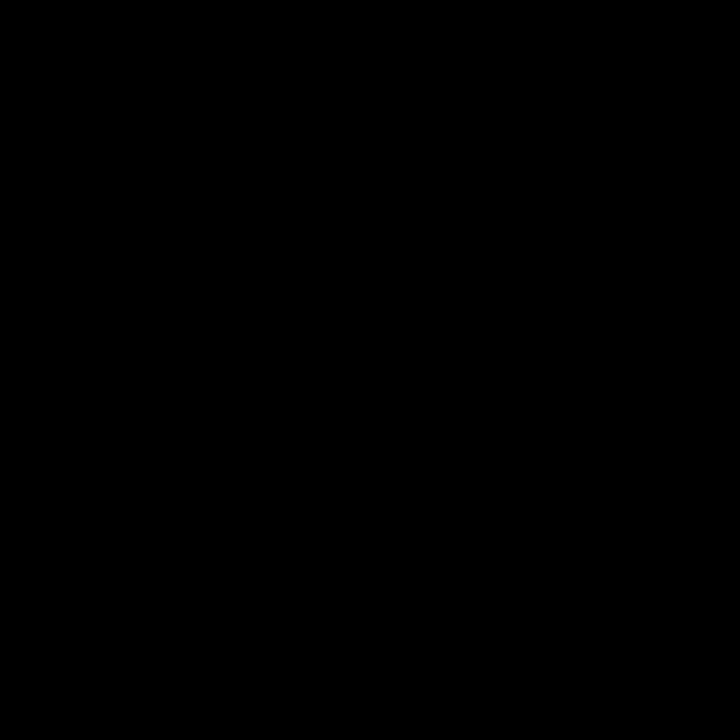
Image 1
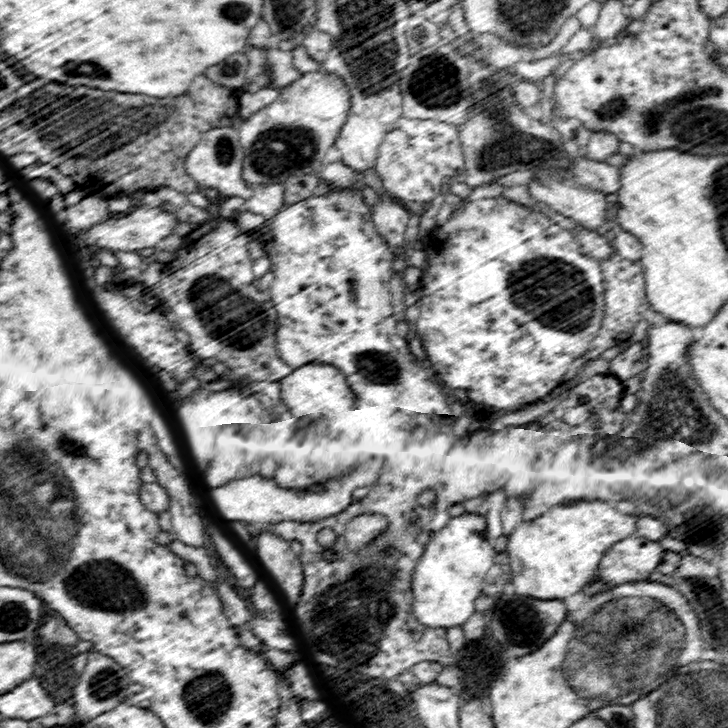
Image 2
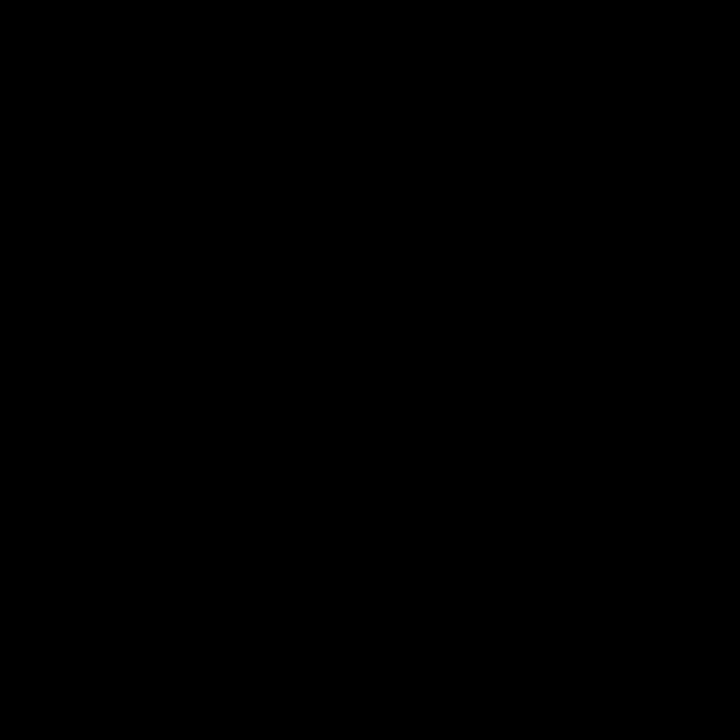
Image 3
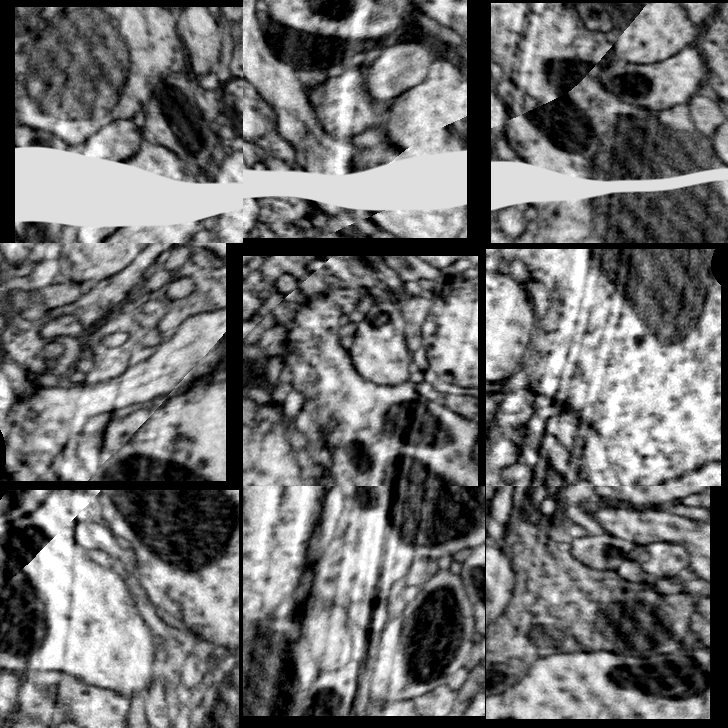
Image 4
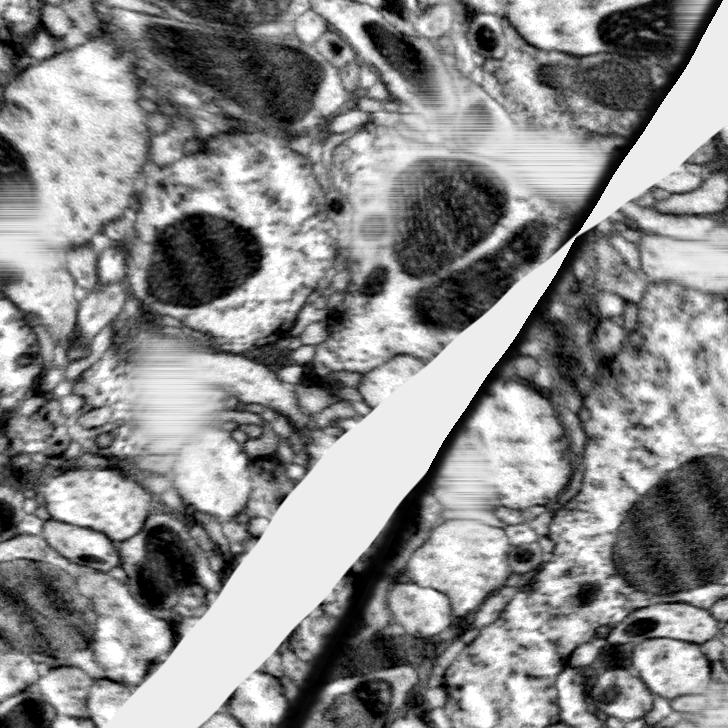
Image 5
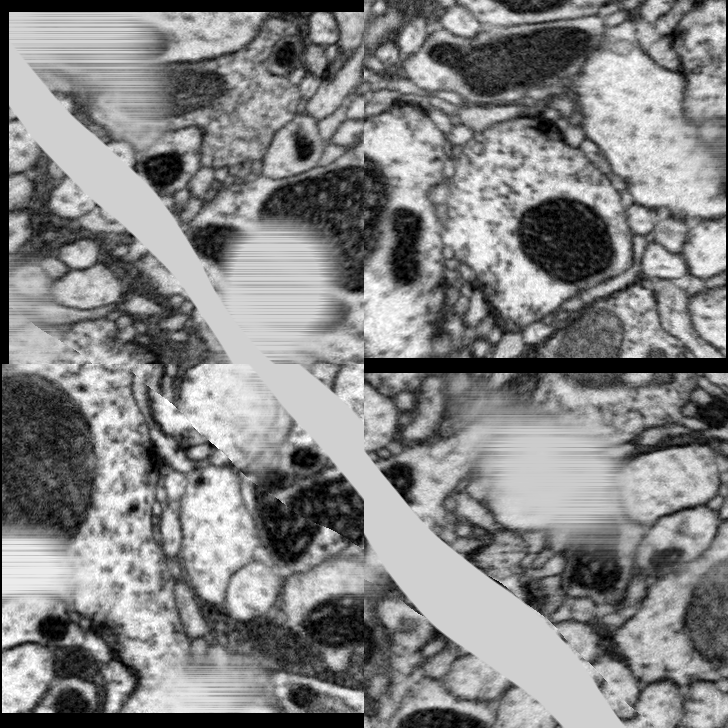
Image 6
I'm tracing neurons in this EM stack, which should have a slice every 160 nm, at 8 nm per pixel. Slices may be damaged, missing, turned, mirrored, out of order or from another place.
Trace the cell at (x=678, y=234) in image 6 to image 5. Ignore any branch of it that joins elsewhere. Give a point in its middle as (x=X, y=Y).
(x=83, y=266)

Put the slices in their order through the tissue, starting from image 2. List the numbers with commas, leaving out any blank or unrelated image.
2, 4, 5, 6

